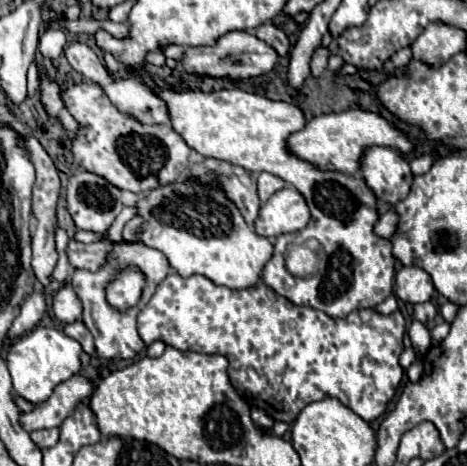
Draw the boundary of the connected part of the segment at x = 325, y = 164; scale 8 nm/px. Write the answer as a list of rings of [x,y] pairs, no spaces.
[[[350,109],[344,113],[318,115],[312,121],[308,121],[304,129],[292,133],[286,141],[288,151],[296,155],[298,159],[312,163],[320,171],[342,171],[344,175],[356,175],[360,171],[358,169],[360,155],[366,147],[372,147],[372,145],[392,147],[402,153],[408,153],[414,147],[412,141],[402,131],[394,129],[384,117],[368,113],[368,111],[358,111],[358,109]]]

